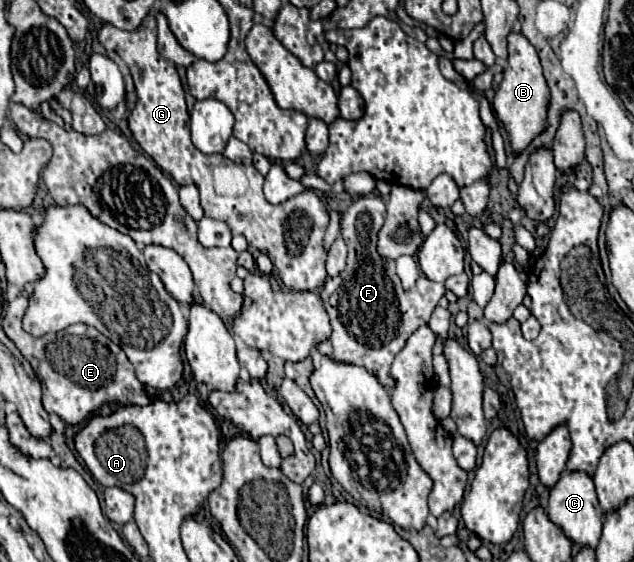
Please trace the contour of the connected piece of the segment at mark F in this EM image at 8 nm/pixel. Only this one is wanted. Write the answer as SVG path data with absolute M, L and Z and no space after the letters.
M375 194L357 196L341 214L341 238L349 248L347 268L333 280L325 282L321 300L331 318L333 358L365 366L383 386L391 388L393 380L389 378L389 366L397 350L405 346L405 338L409 338L409 334L429 322L439 298L445 294L445 286L421 276L413 290L405 292L401 288L395 274L395 262L387 262L375 250L377 232L383 226L383 220L385 202Z

